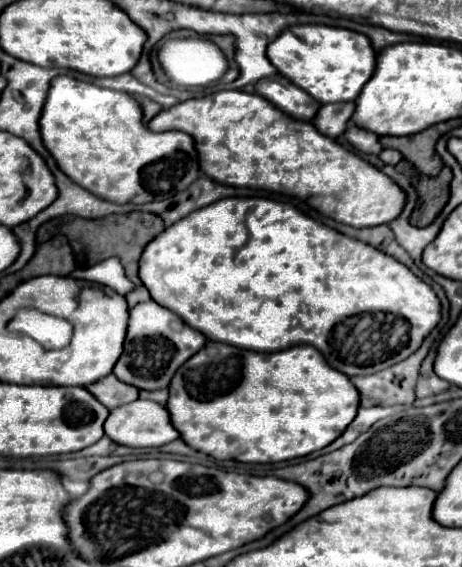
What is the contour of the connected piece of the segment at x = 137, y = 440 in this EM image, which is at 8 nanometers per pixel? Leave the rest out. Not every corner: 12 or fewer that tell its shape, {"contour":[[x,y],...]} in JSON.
{"contour":[[163,405],[115,407],[105,435],[127,447],[161,447],[179,437]]}

